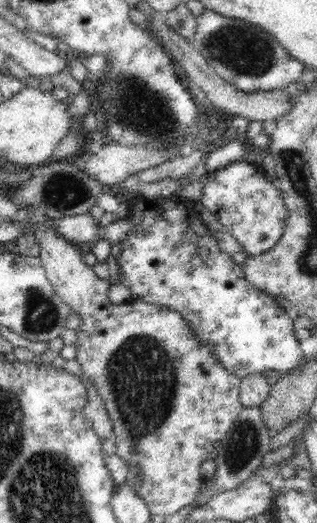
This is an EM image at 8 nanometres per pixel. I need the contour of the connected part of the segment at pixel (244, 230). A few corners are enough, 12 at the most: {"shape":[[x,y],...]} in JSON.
{"shape":[[260,164],[210,174],[201,206],[247,255],[273,249],[289,211]]}

